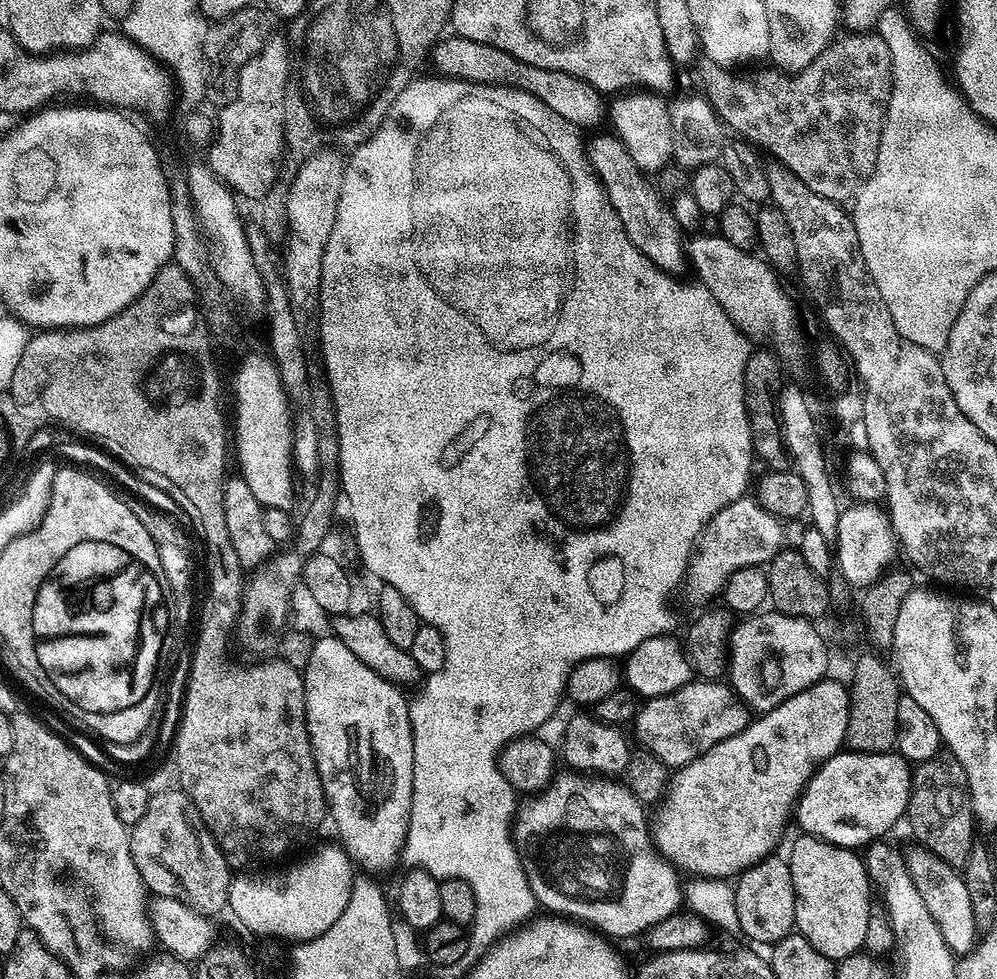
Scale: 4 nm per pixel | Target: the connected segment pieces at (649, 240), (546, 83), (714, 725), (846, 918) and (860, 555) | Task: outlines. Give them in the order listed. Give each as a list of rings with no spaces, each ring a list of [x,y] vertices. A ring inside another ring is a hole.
[[[596,136],[587,141],[586,147],[592,169],[602,182],[618,218],[622,218],[622,226],[626,234],[630,234],[630,242],[634,242],[634,246],[638,246],[638,250],[642,250],[642,254],[646,254],[646,258],[650,258],[650,262],[663,272],[680,274],[684,264],[686,268],[686,240],[674,218],[671,203],[656,191],[638,162],[630,158],[619,136]]]
[[[455,34],[445,35],[436,41],[430,52],[430,63],[441,76],[449,76],[452,80],[465,80],[475,84],[493,84],[499,88],[517,88],[538,102],[546,102],[554,114],[566,118],[581,130],[596,128],[606,120],[606,100],[601,92],[590,82],[578,78],[574,74],[566,74],[558,70],[546,70],[542,66],[530,66],[530,62],[522,62],[514,58],[514,54],[506,54],[506,50],[498,50],[498,46],[490,46],[486,42],[474,42],[470,38],[462,38]]]
[[[693,680],[678,691],[647,699],[637,711],[634,729],[641,747],[654,753],[669,768],[677,768],[700,757],[719,741],[740,733],[751,720],[749,707],[727,683]]]
[[[800,834],[797,837],[792,844],[792,853],[787,853],[786,856],[790,866],[790,878],[794,878],[795,931],[804,936],[806,942],[810,942],[814,950],[818,950],[818,954],[826,954],[826,958],[830,958],[833,962],[845,960],[848,956],[855,956],[864,947],[866,918],[869,917],[869,912],[874,906],[867,863],[862,859],[859,851],[831,844],[818,836]]]
[[[856,502],[853,505],[853,508],[845,507],[838,518],[834,560],[845,585],[853,584],[857,590],[863,590],[876,583],[893,567],[892,559],[896,552],[898,556],[898,541],[887,511],[879,503]]]

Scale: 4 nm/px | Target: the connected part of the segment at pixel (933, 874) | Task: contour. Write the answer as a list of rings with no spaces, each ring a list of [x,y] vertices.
[[[912,846],[903,855],[914,890],[918,890],[922,902],[926,902],[926,910],[930,910],[930,918],[934,918],[946,946],[953,954],[972,951],[978,940],[978,929],[970,910],[970,893],[966,890],[963,875],[953,865],[942,862],[942,858],[935,856],[929,848]]]

